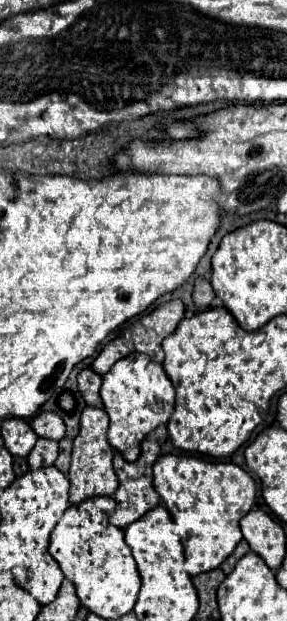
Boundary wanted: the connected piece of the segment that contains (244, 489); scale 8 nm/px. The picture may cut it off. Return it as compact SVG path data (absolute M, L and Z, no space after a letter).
M162 455L154 463L154 489L170 511L182 537L186 571L206 573L222 565L242 539L238 521L256 501L254 479L234 463L214 463L194 455Z

